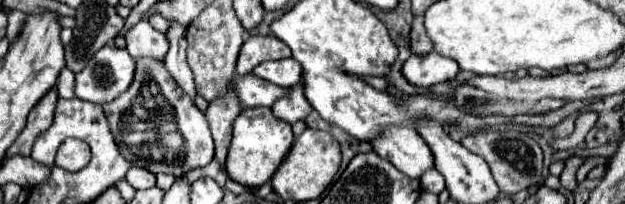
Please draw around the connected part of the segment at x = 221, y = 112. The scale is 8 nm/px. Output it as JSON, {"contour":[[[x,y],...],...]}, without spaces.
{"contour":[[[229,82],[229,92],[223,98],[211,102],[207,108],[207,122],[215,142],[215,160],[221,164],[221,170],[225,170],[225,144],[231,142],[233,120],[239,116],[239,112],[241,106],[231,90],[231,82]]]}

